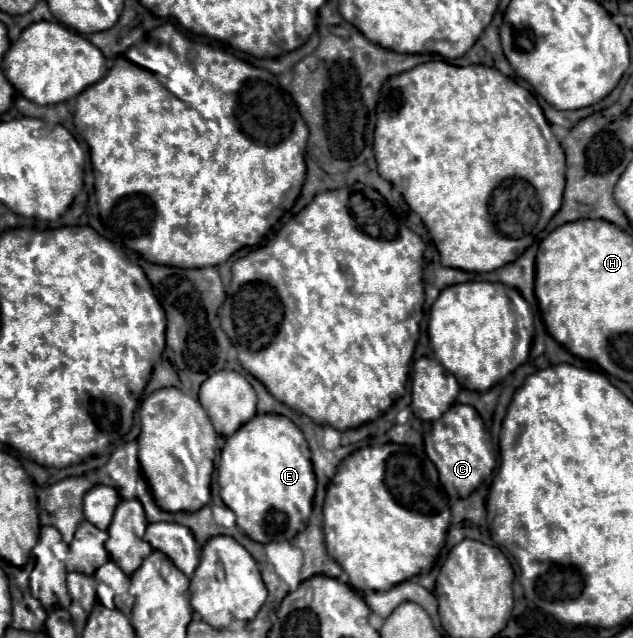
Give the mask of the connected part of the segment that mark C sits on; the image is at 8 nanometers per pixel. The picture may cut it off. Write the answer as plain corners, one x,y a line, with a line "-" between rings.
454,404
440,420
436,420
424,438
424,445
427,456
438,468
446,494
452,498
466,498
472,494
492,474
497,464
482,418
466,404

